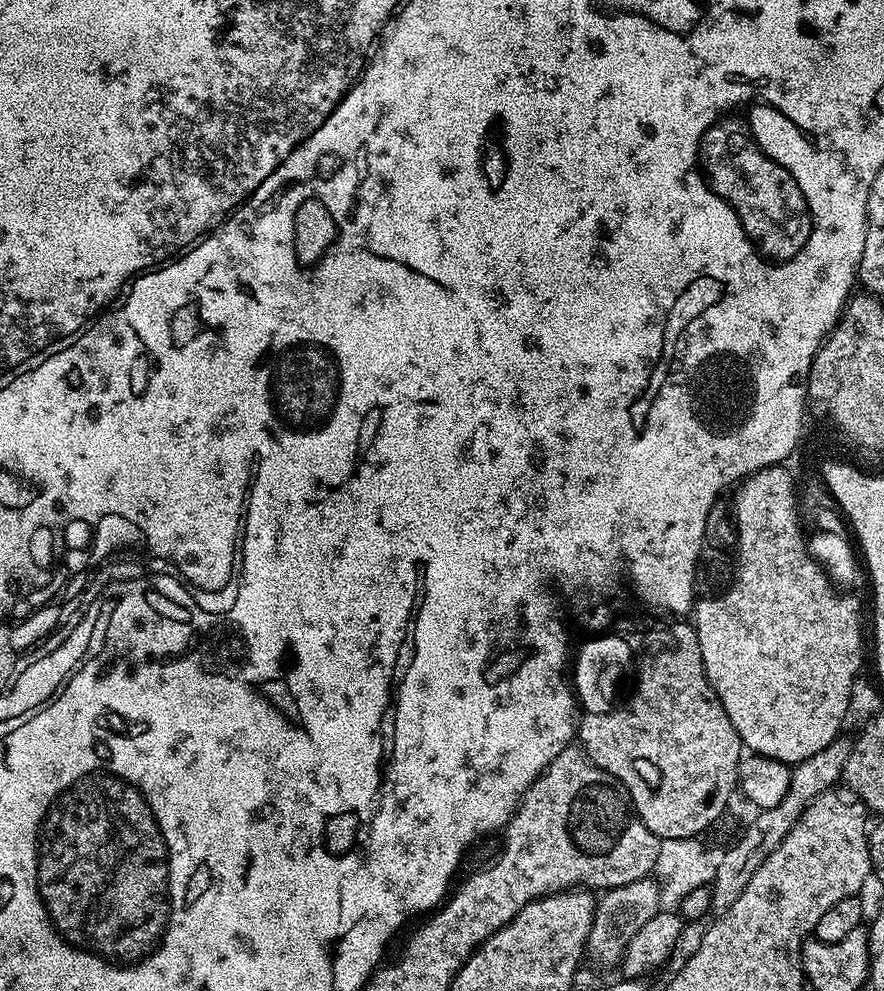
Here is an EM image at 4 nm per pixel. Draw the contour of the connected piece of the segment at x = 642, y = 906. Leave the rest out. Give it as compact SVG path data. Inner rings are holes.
M645 878L626 886L609 888L601 896L604 897L596 900L596 913L592 915L586 956L596 964L616 966L630 946L630 938L634 938L634 934L638 934L638 930L642 930L642 926L661 911L660 884L655 879Z

